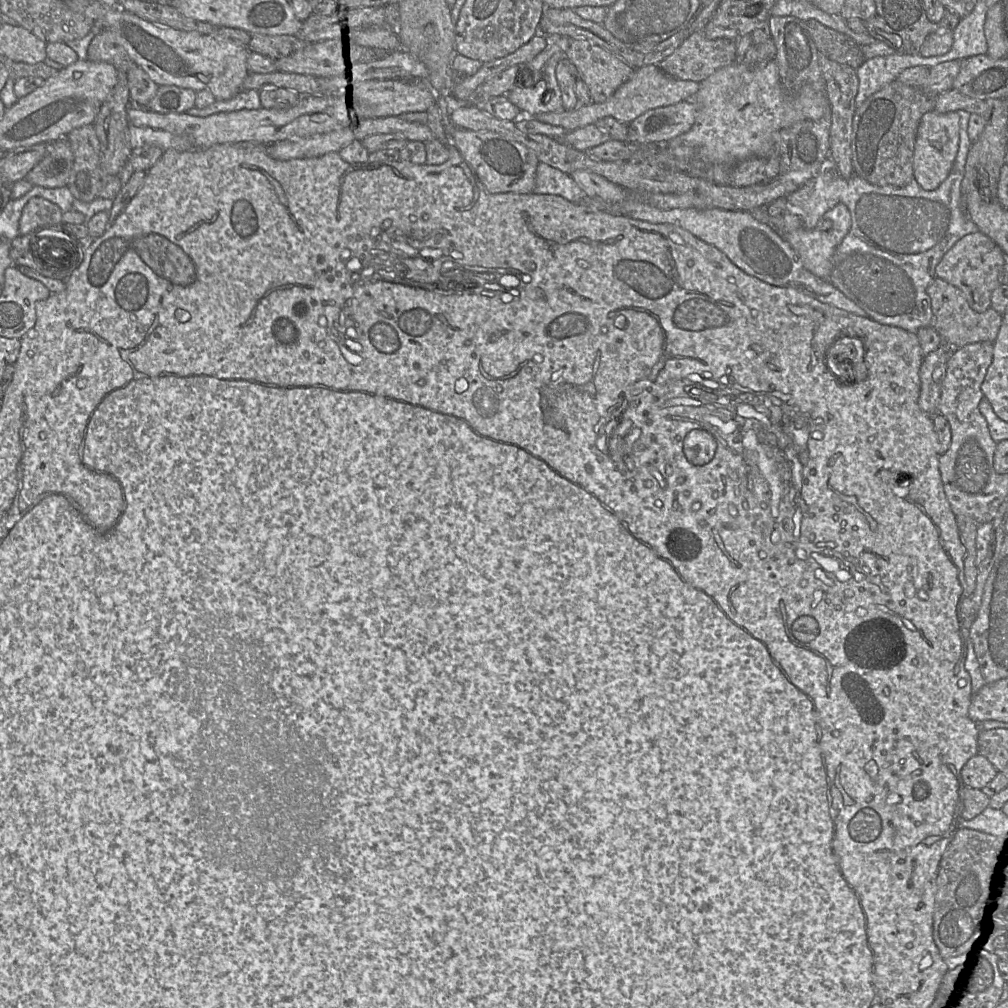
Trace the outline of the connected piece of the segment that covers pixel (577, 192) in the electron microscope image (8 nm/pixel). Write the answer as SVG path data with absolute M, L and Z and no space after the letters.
M539 162L537 166L535 186L532 192L558 195L573 203L585 201L584 192L571 174L562 172L543 162Z

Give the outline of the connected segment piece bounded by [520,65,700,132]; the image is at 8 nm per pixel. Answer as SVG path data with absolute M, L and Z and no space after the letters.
M646 65L635 69L633 74L604 102L580 104L577 108L569 111L540 113L535 116L523 114L520 118L532 117L542 123L561 126L567 132L593 124L605 117L613 117L620 122L629 124L650 109L674 105L691 99L699 87L698 82L680 80L667 75L658 65Z

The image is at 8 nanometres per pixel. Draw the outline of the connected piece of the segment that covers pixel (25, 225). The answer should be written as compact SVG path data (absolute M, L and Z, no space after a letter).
M42 197L31 198L22 210L19 222L19 234L36 233L42 228L62 225L63 211L54 203Z

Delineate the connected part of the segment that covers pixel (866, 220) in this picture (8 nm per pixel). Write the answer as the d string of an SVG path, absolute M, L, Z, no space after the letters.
M963 109L957 112L960 117L958 152L949 175L935 190L923 189L915 178L904 187L874 185L856 174L846 179L839 174L834 161L828 157L816 177L786 196L787 211L798 216L802 228L807 230L815 228L823 215L835 205L843 203L847 206L851 215L851 227L832 257L828 281L864 310L868 318L915 334L921 327L933 327L931 300L926 290L936 277L936 266L959 239L978 231L976 224L961 206L961 183L971 145L968 135L971 113Z

